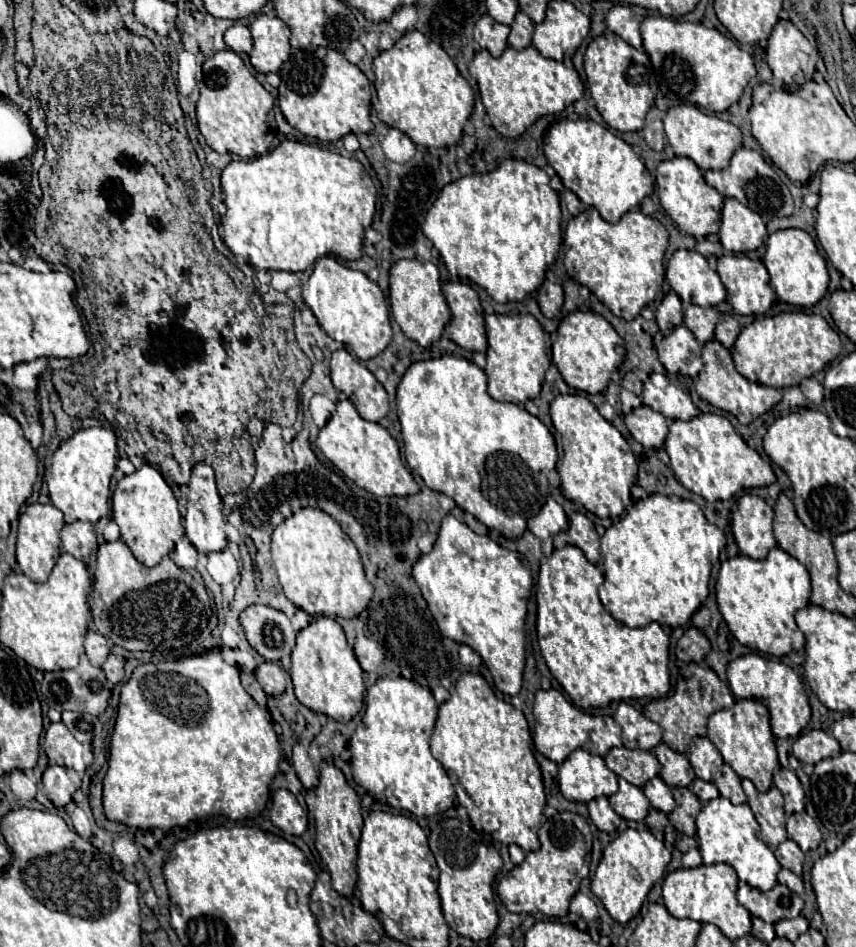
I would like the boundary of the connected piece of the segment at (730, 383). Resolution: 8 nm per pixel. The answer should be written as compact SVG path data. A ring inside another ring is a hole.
M711 340L703 346L703 362L705 368L699 374L699 380L695 384L695 390L699 394L701 400L713 404L715 408L721 408L725 412L731 412L741 424L749 424L751 420L755 420L757 416L765 414L767 410L771 410L779 400L781 400L781 392L769 386L761 386L761 384L753 384L747 378L743 378L737 370L735 364L731 360L731 354L727 348L723 348L719 342Z

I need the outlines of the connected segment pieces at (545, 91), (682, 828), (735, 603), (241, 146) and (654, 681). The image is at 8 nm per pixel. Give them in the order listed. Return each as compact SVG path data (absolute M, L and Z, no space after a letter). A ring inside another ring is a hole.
M507 46L499 58L493 58L487 50L481 50L469 62L469 74L479 84L479 94L491 118L491 126L503 138L519 138L537 118L557 114L583 98L583 82L579 80L575 68L543 58L533 46L523 50Z
M677 806L677 808L669 814L669 820L671 820L671 824L673 824L679 832L683 832L683 834L687 834L687 836L695 836L695 820L693 820L693 816L687 814L687 810L685 810L683 806Z
M773 548L765 560L753 560L749 556L739 554L737 558L725 560L719 570L719 578L715 584L717 592L717 606L723 614L731 634L743 644L753 650L759 650L763 654L771 656L785 656L791 650L803 650L805 636L795 624L795 612L805 608L809 604L811 596L811 584L809 584L809 572L805 572L805 566L797 562L793 556L789 556L781 548Z
M221 50L213 54L203 64L203 86L199 86L201 96L197 100L197 124L207 144L219 154L237 154L241 158L255 158L269 150L275 138L275 122L273 122L273 96L255 80L255 76L247 70L239 54L233 50Z
M565 546L553 550L549 558L541 562L537 580L537 636L541 654L553 674L553 678L563 686L575 706L605 708L613 700L629 698L661 698L669 692L669 636L661 630L657 622L645 628L629 628L617 622L599 602L597 588L603 584L603 572L599 566L587 562L585 554L577 546Z

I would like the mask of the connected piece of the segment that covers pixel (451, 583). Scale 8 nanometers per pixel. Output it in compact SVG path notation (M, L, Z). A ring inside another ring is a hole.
M447 514L443 518L437 542L429 554L423 554L413 564L413 578L421 588L421 594L445 638L451 638L459 644L473 648L489 668L493 682L499 692L507 696L517 696L521 690L523 666L525 666L525 614L527 614L527 596L533 588L531 570L525 556L509 552L503 546L495 544L489 536L475 534L469 526L459 522L455 516Z

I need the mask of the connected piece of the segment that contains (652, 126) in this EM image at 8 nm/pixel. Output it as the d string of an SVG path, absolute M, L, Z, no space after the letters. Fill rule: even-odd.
M651 108L649 114L647 114L643 138L649 144L649 148L653 148L655 152L663 152L663 148L667 144L667 136L665 136L665 130L663 130L663 112L659 112L657 108Z

